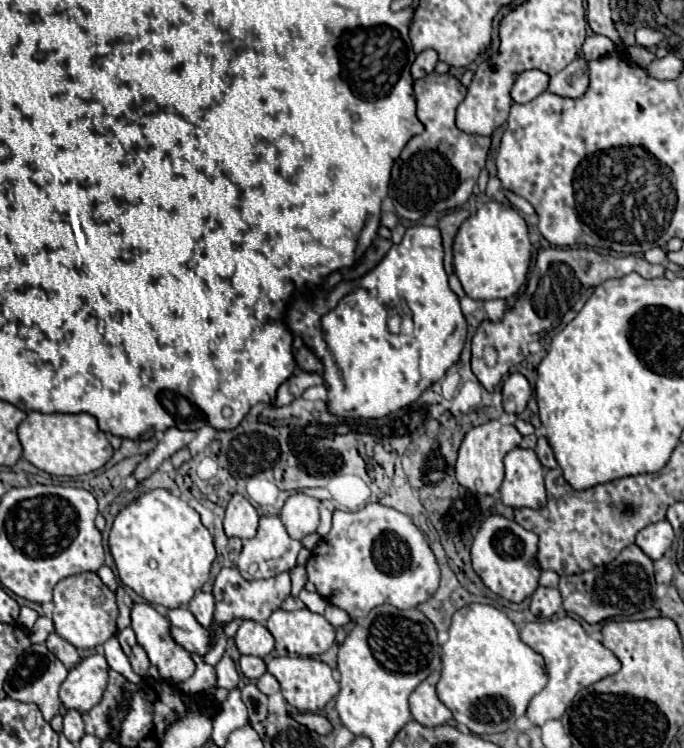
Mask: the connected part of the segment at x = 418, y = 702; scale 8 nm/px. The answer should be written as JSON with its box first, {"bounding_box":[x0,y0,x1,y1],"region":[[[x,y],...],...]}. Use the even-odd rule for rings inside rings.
{"bounding_box":[410,672,452,726],"region":[[[432,672],[410,696],[410,712],[422,726],[440,726],[452,718],[452,712],[436,696],[438,678],[440,672]]]}

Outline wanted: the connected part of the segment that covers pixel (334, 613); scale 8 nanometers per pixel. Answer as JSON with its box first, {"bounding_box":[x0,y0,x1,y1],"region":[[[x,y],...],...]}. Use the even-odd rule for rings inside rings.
{"bounding_box":[324,603,351,628],"region":[[[330,603],[326,606],[324,616],[326,616],[326,618],[328,618],[328,622],[330,622],[330,624],[334,624],[336,628],[338,628],[338,626],[344,626],[351,621],[350,616],[348,616],[344,610]]]}

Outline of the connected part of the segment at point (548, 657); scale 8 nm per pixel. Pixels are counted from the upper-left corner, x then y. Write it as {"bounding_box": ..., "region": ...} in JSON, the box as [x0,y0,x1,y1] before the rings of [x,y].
{"bounding_box":[520,616,620,726],"region":[[[570,616],[552,618],[552,620],[544,620],[544,622],[530,622],[520,630],[520,638],[532,650],[542,654],[542,658],[546,662],[546,672],[548,672],[546,688],[532,698],[528,712],[526,712],[526,716],[536,726],[542,726],[544,722],[548,722],[552,718],[560,718],[564,714],[564,710],[568,708],[568,704],[572,702],[572,698],[582,688],[596,684],[598,680],[612,676],[620,670],[620,660],[608,648],[604,648],[604,644],[590,638],[586,634],[586,630],[580,626],[580,622],[576,622]]]}

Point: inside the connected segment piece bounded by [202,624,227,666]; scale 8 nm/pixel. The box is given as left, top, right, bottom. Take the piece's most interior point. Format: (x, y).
(214, 656)

